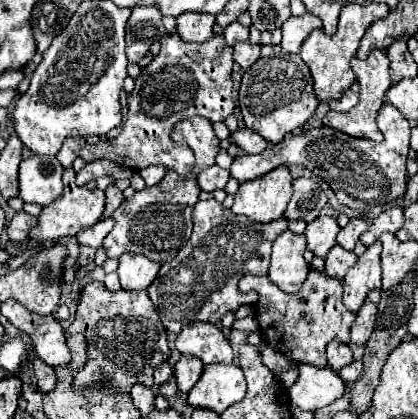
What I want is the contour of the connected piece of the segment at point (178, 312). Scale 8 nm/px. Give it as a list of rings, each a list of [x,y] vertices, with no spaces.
[[[214,199],[198,201],[194,205],[192,219],[192,237],[174,261],[162,263],[156,281],[148,287],[148,295],[162,319],[162,325],[172,333],[180,333],[184,325],[194,321],[218,323],[226,313],[234,313],[240,305],[256,303],[256,293],[240,295],[236,285],[240,277],[248,273],[268,275],[272,243],[288,229],[288,221],[284,221],[284,217],[270,223],[256,223],[248,217],[234,215]]]

